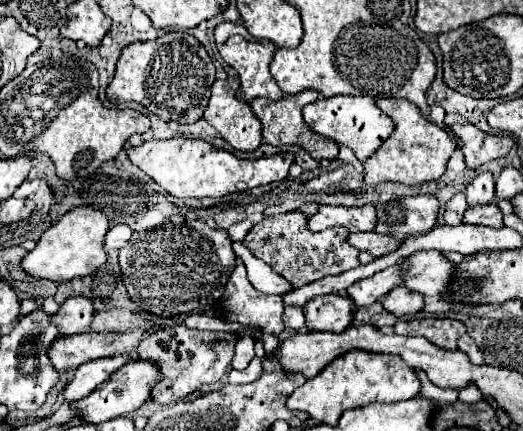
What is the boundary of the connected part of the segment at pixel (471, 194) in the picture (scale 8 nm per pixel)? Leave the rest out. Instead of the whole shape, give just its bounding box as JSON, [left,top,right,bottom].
[465,172,495,206]

